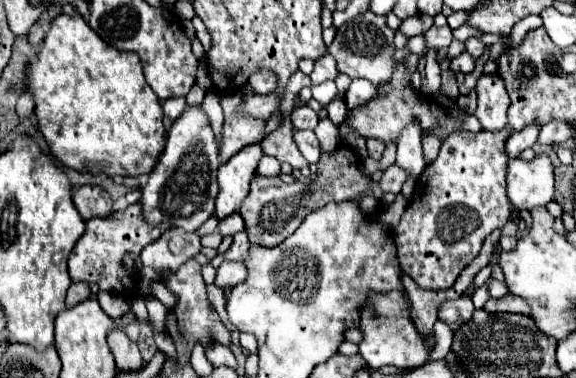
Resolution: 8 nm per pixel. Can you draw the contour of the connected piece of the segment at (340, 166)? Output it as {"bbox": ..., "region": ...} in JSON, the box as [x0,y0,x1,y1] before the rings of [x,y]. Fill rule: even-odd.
{"bbox":[240,129,370,247],"region":[[[294,129],[292,139],[298,143],[300,153],[306,157],[308,163],[318,163],[318,173],[316,173],[316,185],[312,183],[302,183],[296,181],[296,185],[300,185],[302,191],[298,191],[292,185],[286,185],[284,181],[280,181],[280,177],[254,177],[250,183],[250,193],[240,209],[242,219],[246,221],[246,231],[250,233],[250,243],[256,245],[266,245],[266,247],[274,247],[280,245],[288,235],[292,235],[298,225],[304,221],[304,217],[316,209],[316,207],[324,207],[330,201],[350,201],[350,199],[358,199],[366,193],[368,183],[370,183],[370,175],[360,171],[360,157],[346,145],[340,145],[336,151],[328,153],[328,155],[320,155],[314,131],[300,131]]]}

